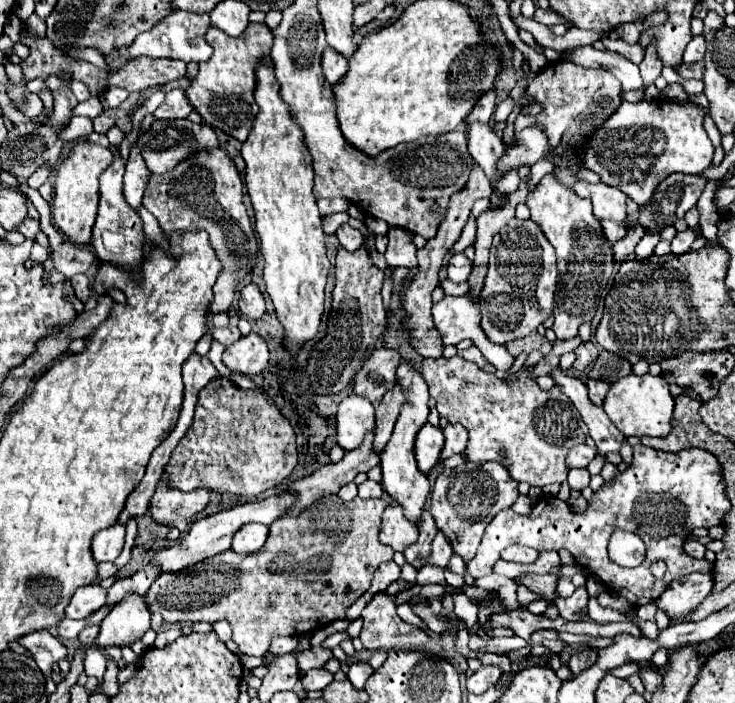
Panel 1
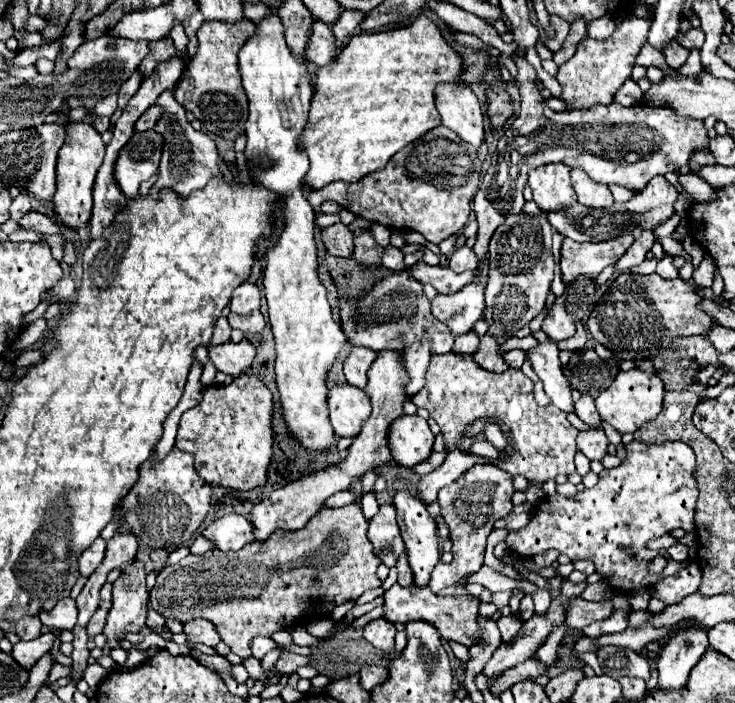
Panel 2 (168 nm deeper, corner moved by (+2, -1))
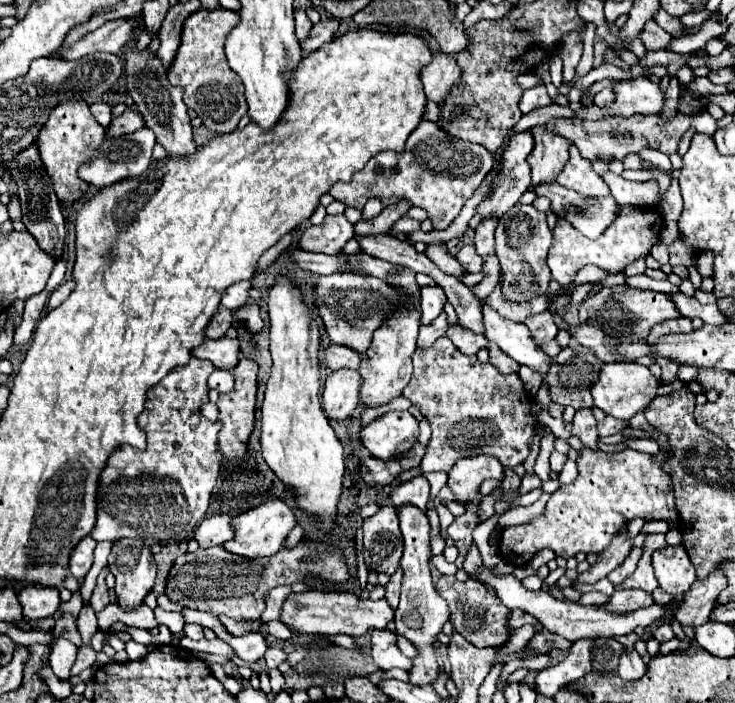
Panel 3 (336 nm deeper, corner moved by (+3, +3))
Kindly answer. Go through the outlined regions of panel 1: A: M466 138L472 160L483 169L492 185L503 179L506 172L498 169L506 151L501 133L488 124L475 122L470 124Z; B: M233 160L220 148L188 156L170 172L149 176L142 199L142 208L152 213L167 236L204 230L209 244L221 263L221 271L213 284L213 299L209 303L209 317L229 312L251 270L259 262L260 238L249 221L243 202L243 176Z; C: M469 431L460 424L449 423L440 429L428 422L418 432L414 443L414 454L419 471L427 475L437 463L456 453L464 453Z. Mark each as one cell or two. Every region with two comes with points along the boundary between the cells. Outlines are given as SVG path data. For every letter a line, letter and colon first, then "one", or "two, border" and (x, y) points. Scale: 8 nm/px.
A: one
B: one
C: two, border (442, 429), (444, 436), (444, 444), (441, 447), (440, 453), (442, 459)

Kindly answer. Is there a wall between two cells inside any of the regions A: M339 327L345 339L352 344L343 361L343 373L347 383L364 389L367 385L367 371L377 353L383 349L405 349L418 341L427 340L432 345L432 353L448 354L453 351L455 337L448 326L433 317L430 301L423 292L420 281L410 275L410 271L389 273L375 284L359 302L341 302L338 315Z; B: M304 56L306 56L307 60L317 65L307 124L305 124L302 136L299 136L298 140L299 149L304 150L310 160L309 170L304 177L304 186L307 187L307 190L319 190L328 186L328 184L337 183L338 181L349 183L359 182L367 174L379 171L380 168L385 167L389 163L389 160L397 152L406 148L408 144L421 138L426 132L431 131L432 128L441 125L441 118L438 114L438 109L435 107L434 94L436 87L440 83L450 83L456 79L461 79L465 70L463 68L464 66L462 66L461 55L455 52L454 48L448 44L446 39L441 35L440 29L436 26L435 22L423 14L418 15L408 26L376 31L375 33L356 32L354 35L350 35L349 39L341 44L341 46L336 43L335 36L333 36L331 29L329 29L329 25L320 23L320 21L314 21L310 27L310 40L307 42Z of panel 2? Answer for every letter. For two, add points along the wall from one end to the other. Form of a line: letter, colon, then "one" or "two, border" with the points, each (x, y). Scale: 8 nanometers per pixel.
A: two, border (352, 347), (369, 347), (378, 352)
B: two, border (340, 46), (332, 62), (317, 67)

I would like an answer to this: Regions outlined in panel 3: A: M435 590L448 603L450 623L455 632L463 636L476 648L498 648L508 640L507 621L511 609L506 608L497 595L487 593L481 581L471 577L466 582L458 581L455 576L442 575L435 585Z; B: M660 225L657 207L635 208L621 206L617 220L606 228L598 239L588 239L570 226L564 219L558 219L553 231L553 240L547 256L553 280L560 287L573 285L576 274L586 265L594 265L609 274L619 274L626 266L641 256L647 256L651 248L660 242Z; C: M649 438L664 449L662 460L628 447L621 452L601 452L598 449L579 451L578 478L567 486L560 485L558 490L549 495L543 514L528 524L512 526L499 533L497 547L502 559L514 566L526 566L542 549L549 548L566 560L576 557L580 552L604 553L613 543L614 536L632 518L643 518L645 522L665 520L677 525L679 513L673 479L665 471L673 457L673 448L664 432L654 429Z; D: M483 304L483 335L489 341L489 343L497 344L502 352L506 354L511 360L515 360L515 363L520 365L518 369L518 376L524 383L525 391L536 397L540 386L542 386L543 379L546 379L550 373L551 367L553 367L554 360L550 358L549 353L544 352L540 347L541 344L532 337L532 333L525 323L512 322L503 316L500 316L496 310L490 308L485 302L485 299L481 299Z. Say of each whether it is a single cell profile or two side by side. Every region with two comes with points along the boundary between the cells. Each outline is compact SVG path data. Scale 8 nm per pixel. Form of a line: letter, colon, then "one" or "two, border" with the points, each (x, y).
A: one
B: one
C: one
D: two, border (520, 365), (525, 365), (536, 371), (542, 379)

